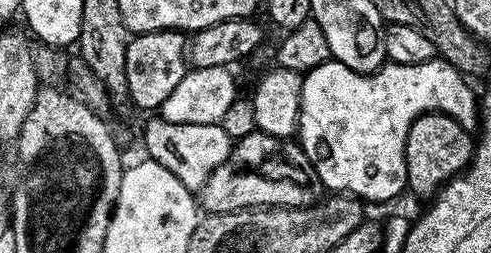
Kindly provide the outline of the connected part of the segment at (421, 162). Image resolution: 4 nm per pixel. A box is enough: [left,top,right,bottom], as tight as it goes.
[405,113,475,198]

